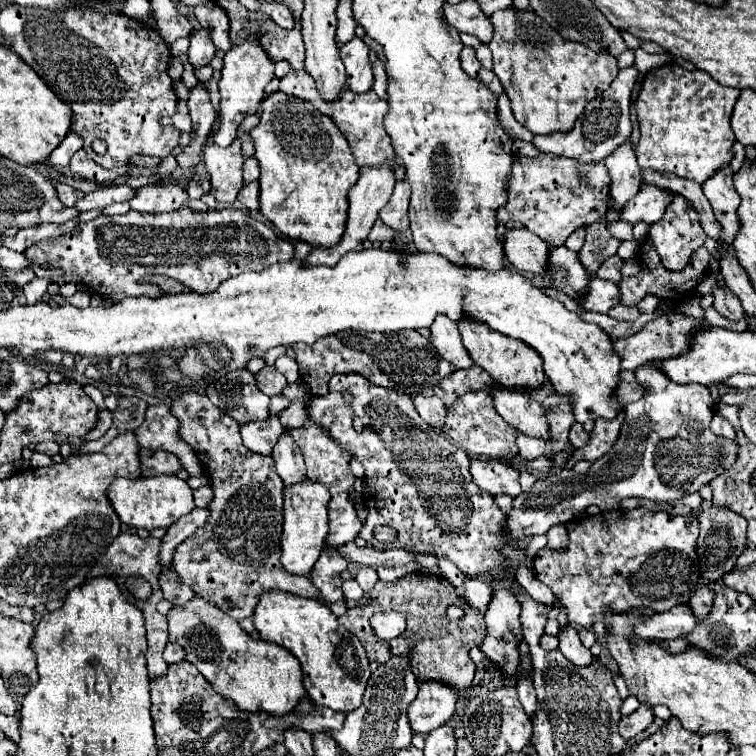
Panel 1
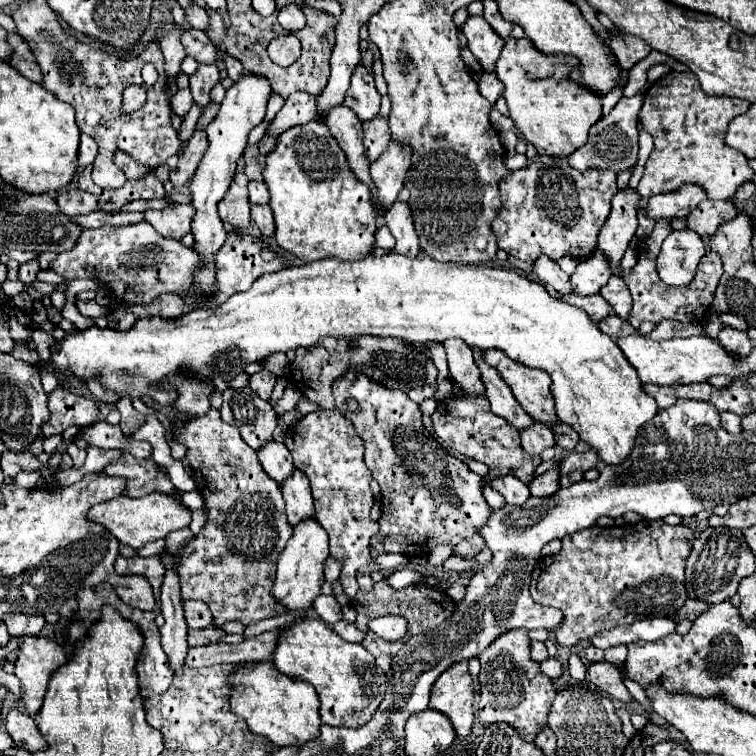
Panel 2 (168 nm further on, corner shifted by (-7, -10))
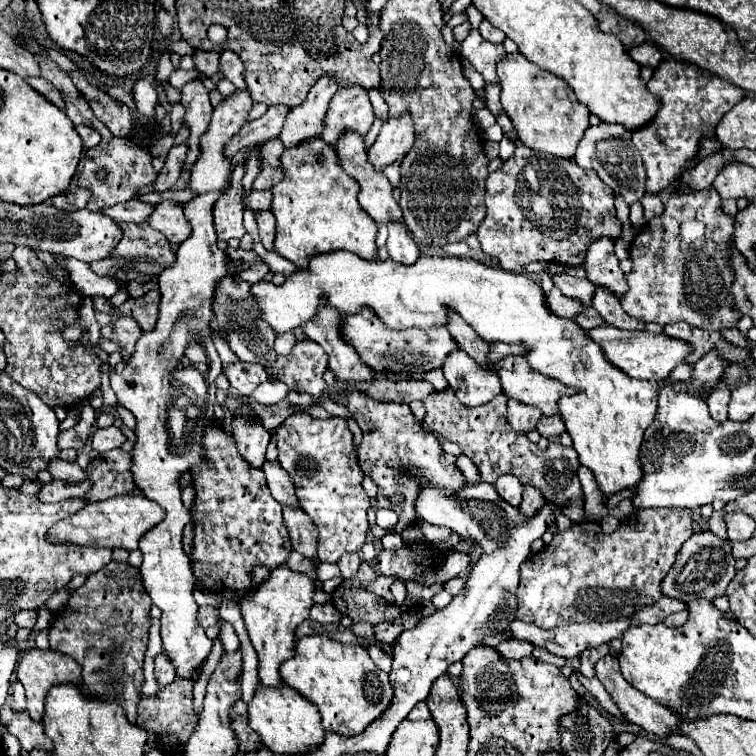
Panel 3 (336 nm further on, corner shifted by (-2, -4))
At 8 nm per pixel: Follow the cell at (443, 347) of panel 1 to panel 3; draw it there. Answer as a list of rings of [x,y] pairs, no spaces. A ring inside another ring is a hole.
[[[464,350],[452,354],[452,358],[448,358],[448,362],[444,364],[442,372],[456,398],[464,406],[482,406],[502,394],[496,370],[492,366],[484,368]]]

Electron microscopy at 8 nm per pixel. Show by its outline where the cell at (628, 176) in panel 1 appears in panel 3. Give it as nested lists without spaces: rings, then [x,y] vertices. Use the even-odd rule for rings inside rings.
[[[598,238],[586,254],[584,262],[586,278],[612,292],[616,298],[622,298],[628,292],[624,272],[618,266],[618,258],[614,256],[614,242],[608,238]]]

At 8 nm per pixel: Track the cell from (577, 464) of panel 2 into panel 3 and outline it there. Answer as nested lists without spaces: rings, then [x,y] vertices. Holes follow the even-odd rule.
[[[450,388],[438,390],[424,400],[424,428],[444,440],[456,442],[462,454],[466,454],[476,464],[482,482],[494,484],[498,476],[514,474],[524,486],[530,484],[540,490],[548,504],[560,506],[560,514],[570,518],[574,524],[584,522],[584,494],[576,476],[576,470],[580,468],[576,450],[564,448],[560,442],[550,442],[546,450],[540,450],[538,444],[532,444],[526,436],[514,432],[506,420],[506,400],[508,398],[500,394],[484,406],[468,408],[456,402],[456,396]]]

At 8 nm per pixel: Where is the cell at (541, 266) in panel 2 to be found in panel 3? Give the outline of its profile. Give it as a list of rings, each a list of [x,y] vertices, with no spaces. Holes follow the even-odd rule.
[[[556,274],[552,278],[554,278],[554,284],[560,286],[564,296],[578,300],[582,306],[592,306],[596,286],[592,286],[588,280],[574,278],[574,276],[568,276],[568,274]]]

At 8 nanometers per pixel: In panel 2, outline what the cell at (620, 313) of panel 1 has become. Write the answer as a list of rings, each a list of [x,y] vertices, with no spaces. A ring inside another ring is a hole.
[[[611,314],[605,320],[601,320],[599,328],[601,328],[601,332],[609,334],[611,338],[623,338],[623,336],[631,336],[637,332],[625,318],[619,318],[617,314]]]

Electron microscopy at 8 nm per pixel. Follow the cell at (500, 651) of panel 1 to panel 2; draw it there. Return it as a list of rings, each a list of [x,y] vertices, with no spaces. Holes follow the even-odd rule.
[[[511,630],[501,634],[485,652],[481,652],[481,700],[477,710],[483,726],[493,722],[507,722],[513,724],[521,736],[525,736],[525,740],[533,742],[541,726],[547,724],[547,714],[557,690],[553,688],[553,682],[539,670],[539,664],[531,660],[529,648],[531,640],[527,630]]]

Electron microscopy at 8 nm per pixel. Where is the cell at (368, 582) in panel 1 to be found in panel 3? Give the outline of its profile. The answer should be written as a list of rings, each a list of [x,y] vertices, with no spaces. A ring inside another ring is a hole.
[[[344,554],[336,564],[338,564],[338,568],[340,568],[340,572],[342,572],[344,578],[352,578],[358,572],[360,556],[358,554]]]

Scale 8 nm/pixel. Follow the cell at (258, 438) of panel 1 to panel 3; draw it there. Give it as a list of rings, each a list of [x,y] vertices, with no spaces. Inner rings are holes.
[[[266,462],[264,474],[266,474],[268,488],[270,488],[274,500],[280,502],[282,506],[298,508],[298,498],[294,494],[294,486],[292,486],[288,474],[284,474],[284,470],[280,470],[280,464],[278,462]]]

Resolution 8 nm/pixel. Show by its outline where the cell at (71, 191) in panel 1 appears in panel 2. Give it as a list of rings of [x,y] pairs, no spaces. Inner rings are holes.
[[[69,190],[57,196],[57,204],[63,214],[79,216],[79,214],[89,214],[91,210],[97,208],[97,196],[81,190]]]

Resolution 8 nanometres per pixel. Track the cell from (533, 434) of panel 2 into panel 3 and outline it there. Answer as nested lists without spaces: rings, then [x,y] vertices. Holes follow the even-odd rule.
[[[508,400],[508,422],[510,426],[520,432],[520,434],[526,434],[528,430],[536,428],[536,422],[540,420],[542,412],[538,408],[532,408],[524,402],[518,402],[518,400]]]

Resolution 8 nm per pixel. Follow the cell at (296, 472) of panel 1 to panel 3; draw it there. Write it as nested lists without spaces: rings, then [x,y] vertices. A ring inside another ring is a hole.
[[[300,508],[296,510],[284,510],[284,522],[290,532],[292,548],[300,552],[304,558],[310,558],[318,564],[318,538],[316,538],[316,526],[312,526],[312,520],[304,516]]]

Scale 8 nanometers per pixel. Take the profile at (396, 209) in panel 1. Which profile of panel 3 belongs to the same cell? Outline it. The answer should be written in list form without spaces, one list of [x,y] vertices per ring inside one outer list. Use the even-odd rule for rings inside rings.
[[[388,222],[388,254],[400,264],[414,264],[418,260],[418,246],[412,240],[410,230],[402,222]]]

